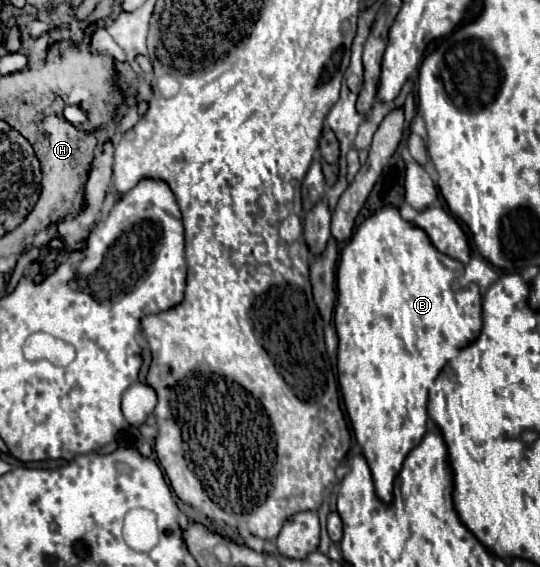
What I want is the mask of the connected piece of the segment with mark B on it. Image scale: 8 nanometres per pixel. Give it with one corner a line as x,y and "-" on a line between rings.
391,205
383,207
381,211
377,211
369,219
365,219
359,225
357,233
351,237
351,241
341,251
341,261
339,261
339,269
337,269
337,291
339,291
339,295
337,295
337,305
335,305
335,329
337,329
337,337
339,337
337,375
339,375
339,385
341,385
341,393
343,393
345,411
349,415
355,439
361,447
361,455
367,459
367,465
371,469
377,497
383,503
393,501
393,481
395,481
397,473
401,471
401,465
403,465
405,457
409,455
409,451
413,447
417,447
427,433
427,393
429,393
429,387
433,385
433,381
437,379
441,369
447,365
449,357
453,357
453,353
457,353
457,349
461,349
461,345
465,345
465,341
473,341
473,337
477,337
477,333
481,333
481,293
479,293
479,287
475,283
469,283
465,289
455,291
453,281
461,273
463,273
463,265
459,261
453,261
453,259
445,257
443,253
439,253
431,245
431,241
427,239
425,231
421,231
419,227
403,221
399,211

